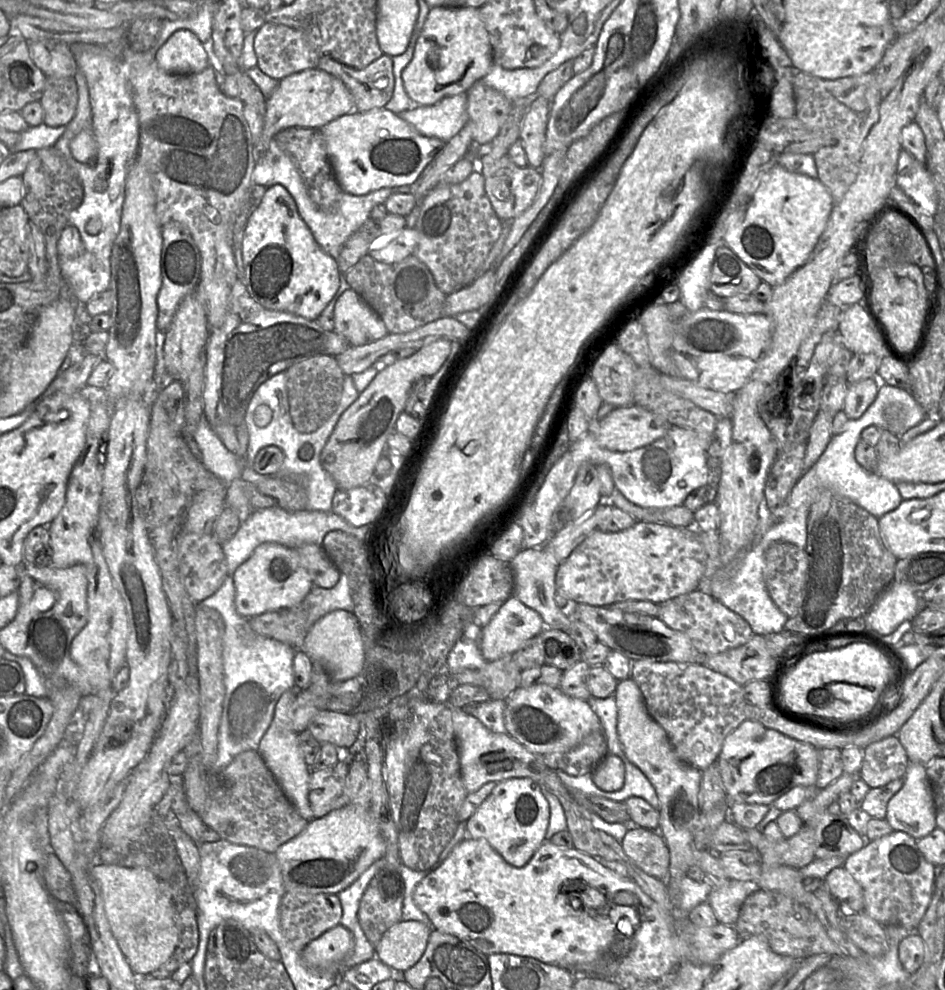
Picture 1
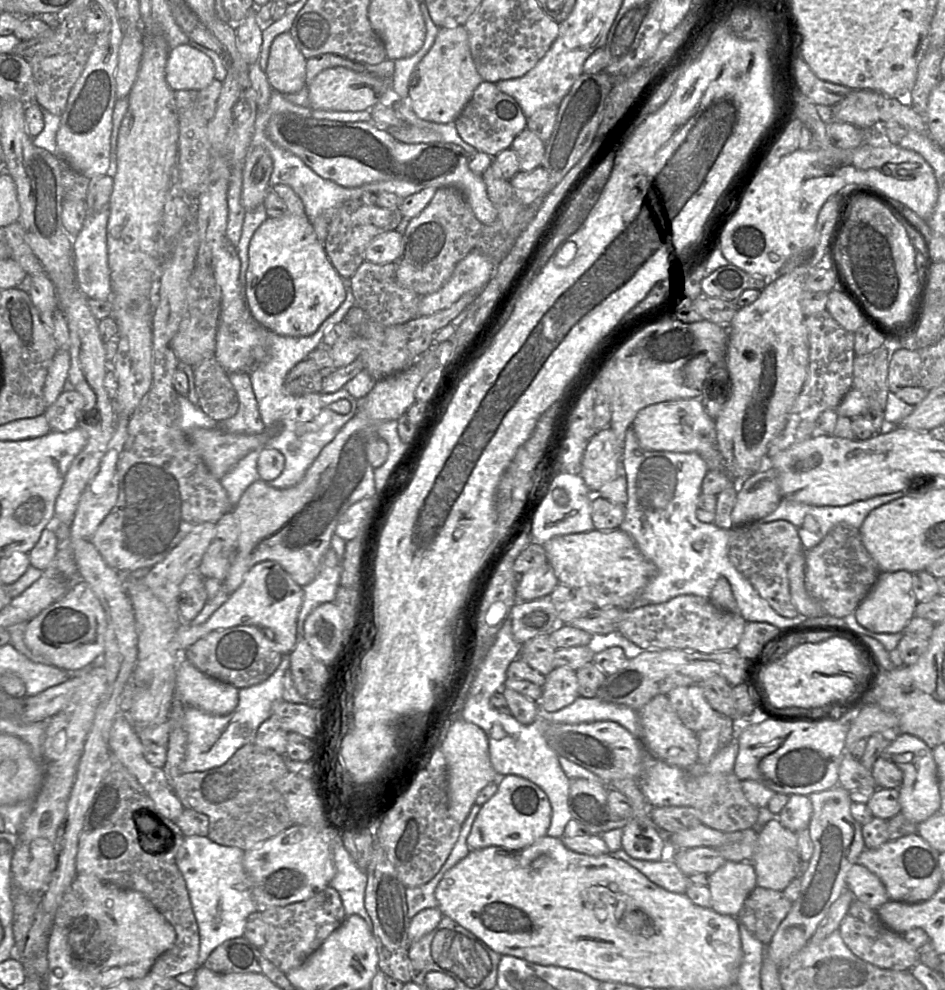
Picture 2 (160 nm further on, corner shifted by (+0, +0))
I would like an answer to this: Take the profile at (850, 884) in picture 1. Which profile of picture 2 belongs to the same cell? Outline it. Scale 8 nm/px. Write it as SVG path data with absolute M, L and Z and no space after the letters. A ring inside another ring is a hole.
M852 865L847 873L846 884L854 900L864 903L871 909L876 910L890 900L881 880L862 865Z

